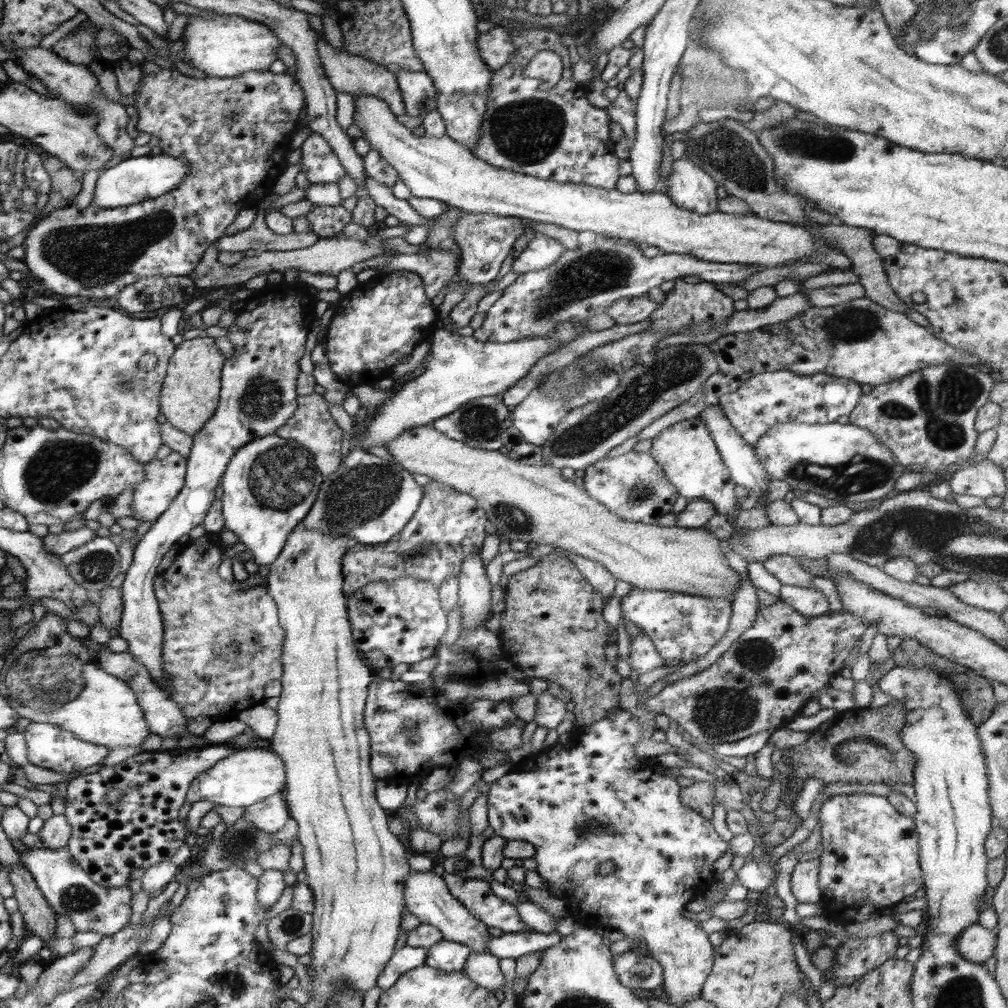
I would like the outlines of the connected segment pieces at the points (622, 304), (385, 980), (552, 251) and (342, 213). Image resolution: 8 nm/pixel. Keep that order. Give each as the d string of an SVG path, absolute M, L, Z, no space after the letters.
M642 294L638 298L630 300L620 300L612 306L608 306L606 314L614 319L617 324L636 324L636 322L646 321L650 314L656 309L660 309L662 304L654 302L649 294Z
M404 945L397 948L392 958L387 962L384 970L378 975L377 984L383 991L388 990L394 983L409 970L427 964L427 948L414 948Z
M543 234L536 235L512 263L511 270L524 274L532 270L543 270L554 264L564 251L562 243Z
M317 206L306 213L310 228L320 238L332 238L335 234L342 232L342 229L351 219L351 212L340 206Z

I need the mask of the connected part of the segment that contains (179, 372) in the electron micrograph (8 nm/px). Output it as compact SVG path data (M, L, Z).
M210 336L198 337L178 345L170 358L168 377L161 390L162 418L191 438L205 427L220 401L222 364L226 358L214 340Z

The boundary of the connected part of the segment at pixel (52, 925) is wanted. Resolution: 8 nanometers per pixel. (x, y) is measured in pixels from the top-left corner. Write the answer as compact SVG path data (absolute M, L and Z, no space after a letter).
M22 864L9 867L9 878L15 889L14 898L19 904L19 912L26 928L41 940L51 940L56 934L57 914L49 906L42 891L38 888L31 872Z

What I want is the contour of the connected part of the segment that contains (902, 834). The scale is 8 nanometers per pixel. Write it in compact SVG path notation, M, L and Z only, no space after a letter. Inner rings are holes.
M868 793L840 794L826 799L820 808L821 846L818 886L824 915L846 928L848 924L868 920L871 914L881 916L889 907L903 902L906 896L923 887L922 869L918 859L918 832L913 818L906 817L884 796Z

